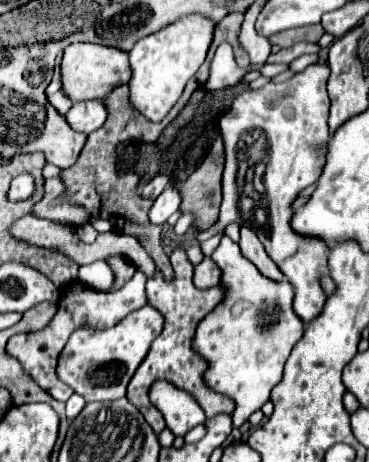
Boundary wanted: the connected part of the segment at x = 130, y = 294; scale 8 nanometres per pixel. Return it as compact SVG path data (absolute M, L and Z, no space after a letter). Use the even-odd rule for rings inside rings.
M136 272L120 290L112 290L112 292L98 292L94 288L88 288L80 280L72 280L72 284L66 284L64 288L60 288L58 310L56 310L52 322L48 322L48 326L44 330L12 336L6 344L6 352L12 358L16 358L18 362L22 362L24 372L30 378L34 378L42 390L46 390L52 398L56 398L60 402L66 402L74 392L70 390L70 386L66 386L64 382L58 380L56 362L58 362L58 354L64 348L64 344L68 342L70 334L78 328L106 330L106 328L118 324L132 310L138 310L138 308L146 306L144 284L146 284L146 276L142 272Z

